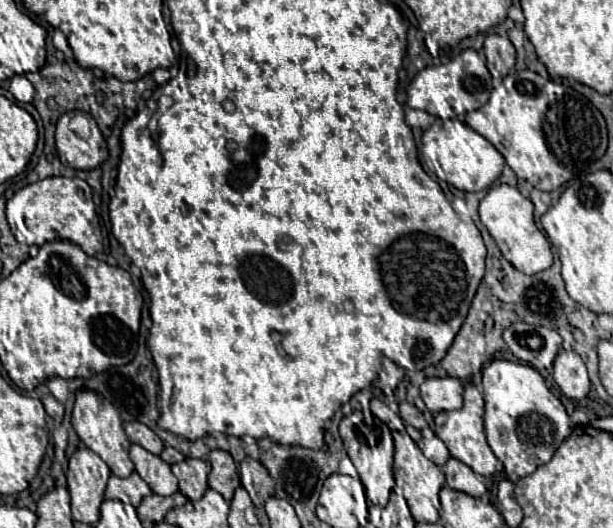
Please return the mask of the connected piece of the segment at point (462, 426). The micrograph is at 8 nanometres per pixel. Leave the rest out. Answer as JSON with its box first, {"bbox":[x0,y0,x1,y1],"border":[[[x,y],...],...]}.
{"bbox":[435,383,497,475],"border":[[[473,383],[463,385],[463,407],[457,411],[441,411],[435,413],[435,435],[447,445],[451,457],[463,461],[479,475],[493,475],[497,457],[487,445],[483,431],[483,395]]]}

